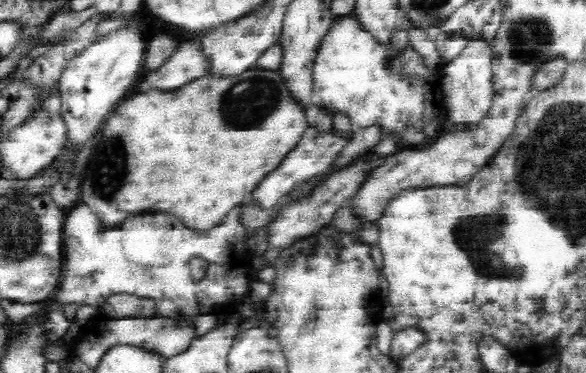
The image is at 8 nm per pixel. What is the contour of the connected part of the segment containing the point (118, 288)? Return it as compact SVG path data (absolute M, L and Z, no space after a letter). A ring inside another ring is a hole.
M80 203L76 209L68 213L64 221L62 276L58 287L47 302L62 311L68 305L92 305L100 309L111 295L127 293L150 300L154 304L154 316L172 320L178 326L188 328L194 328L194 321L198 315L219 315L221 312L235 311L239 304L250 298L250 285L253 282L253 273L256 272L252 267L252 250L248 248L249 231L241 220L241 213L240 207L234 207L220 220L220 225L206 231L188 229L180 223L180 219L176 223L170 223L166 219L166 225L162 227L162 223L156 221L156 215L140 215L130 217L120 226L106 229L102 233L102 222L93 211L90 211L88 204ZM193 257L200 257L208 263L206 273L200 281L194 281L190 274L188 262Z

